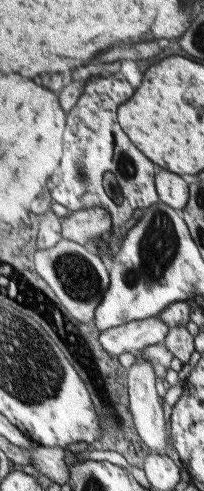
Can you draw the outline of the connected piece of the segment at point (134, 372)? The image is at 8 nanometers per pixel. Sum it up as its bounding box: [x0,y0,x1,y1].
[125,353,168,455]

